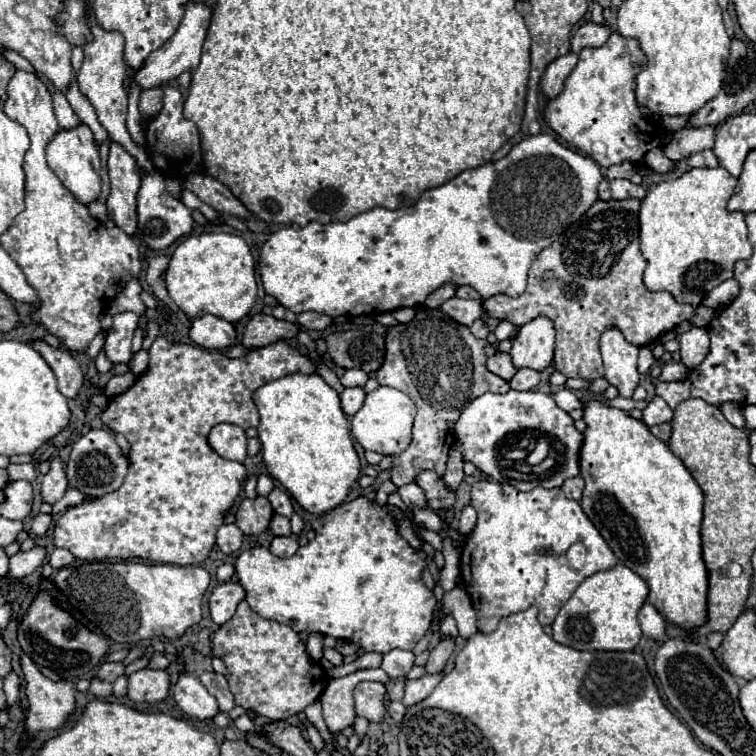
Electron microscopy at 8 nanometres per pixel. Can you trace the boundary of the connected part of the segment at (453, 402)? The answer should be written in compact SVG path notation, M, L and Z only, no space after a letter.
M418 308L412 322L396 324L386 330L386 358L376 372L376 380L382 386L392 386L408 394L418 410L410 446L394 456L392 482L396 486L414 482L422 470L444 474L448 450L454 444L454 424L460 412L486 392L504 394L510 390L506 380L486 370L486 360L494 352L492 344L474 338L466 326L450 320L440 308Z

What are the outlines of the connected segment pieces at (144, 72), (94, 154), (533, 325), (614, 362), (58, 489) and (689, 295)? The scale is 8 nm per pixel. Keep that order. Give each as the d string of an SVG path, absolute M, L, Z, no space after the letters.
M188 2L186 6L186 14L180 22L180 28L176 30L176 34L158 50L154 50L146 60L144 64L134 70L134 74L130 78L124 80L124 86L126 90L130 90L132 84L138 84L140 90L150 90L150 88L158 88L158 86L164 86L168 80L172 78L178 78L182 72L186 70L196 70L196 66L200 64L200 52L202 52L202 44L204 44L204 38L206 38L206 30L210 26L210 8L206 4L196 4L196 2Z
M80 124L70 130L58 130L56 136L46 146L46 160L48 160L48 166L54 170L54 174L62 180L62 184L78 198L78 202L90 204L98 198L100 156L98 156L98 146L94 142L94 134L92 130L88 130L88 126Z
M544 316L524 324L512 340L512 364L516 368L532 368L542 372L554 358L554 328Z
M610 326L608 330L604 330L602 338L600 338L600 354L604 360L604 378L618 386L620 396L630 398L634 388L638 386L640 374L636 370L636 362L638 362L638 346L626 342L624 334Z
M56 456L50 460L50 472L44 476L44 482L42 482L42 498L44 502L58 502L64 492L68 488L68 478L66 478L66 472L64 472L64 464L62 464L62 458Z
M692 168L674 180L654 186L640 206L640 252L648 266L644 270L644 286L650 292L670 292L676 302L698 306L710 290L734 276L734 264L752 256L746 222L742 212L728 212L726 204L736 186L736 178L724 168Z

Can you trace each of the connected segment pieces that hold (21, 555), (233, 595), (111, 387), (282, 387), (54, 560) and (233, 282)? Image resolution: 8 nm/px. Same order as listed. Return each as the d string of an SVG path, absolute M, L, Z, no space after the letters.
M32 548L28 552L18 552L14 556L10 556L10 580L22 580L24 576L32 574L46 558L46 548Z
M222 582L218 584L212 594L210 594L210 616L212 622L216 626L222 626L224 622L228 622L234 612L236 606L246 598L246 590L244 586L240 586L240 582Z
M128 370L126 374L114 374L114 376L108 380L108 384L106 384L106 388L104 388L104 394L106 394L108 398L112 398L112 396L116 396L116 394L122 394L124 390L128 390L128 386L132 386L134 380L136 380L136 376L134 376L132 370Z
M318 372L288 374L260 386L252 400L260 414L258 438L268 474L310 514L324 514L340 506L360 474L360 458L352 446L338 392Z
M56 548L56 550L50 554L50 560L48 560L48 564L50 564L54 570L64 568L64 566L70 566L72 562L74 562L74 556L72 556L68 550L64 550L64 548Z
M192 234L178 244L170 258L166 270L166 288L170 298L188 318L214 314L226 322L236 322L250 312L258 290L250 246L236 234Z

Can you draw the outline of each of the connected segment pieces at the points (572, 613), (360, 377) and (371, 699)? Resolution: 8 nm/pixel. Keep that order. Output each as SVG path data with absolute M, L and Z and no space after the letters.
M616 564L612 570L596 572L576 588L576 592L558 612L552 624L552 638L576 650L634 650L642 638L636 614L646 596L648 584L624 564Z
M356 368L346 370L344 376L340 378L340 382L342 382L344 388L352 388L352 386L360 386L362 388L366 384L366 380L368 380L368 374L364 370L356 370Z
M360 682L354 688L356 716L364 716L370 722L382 722L384 718L384 694L386 686L382 682Z

